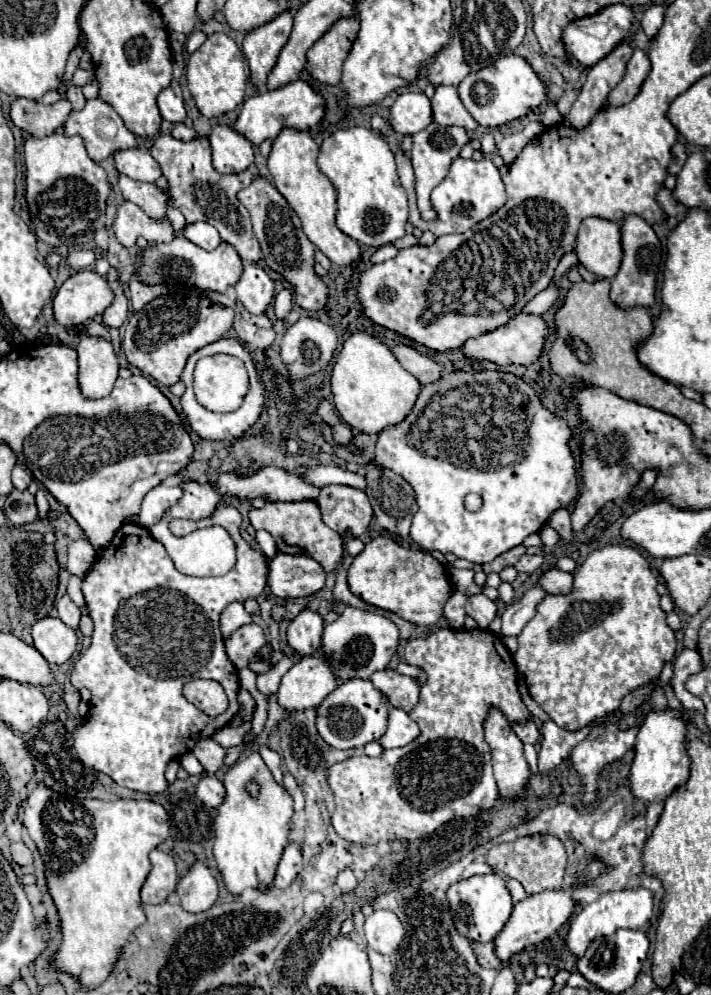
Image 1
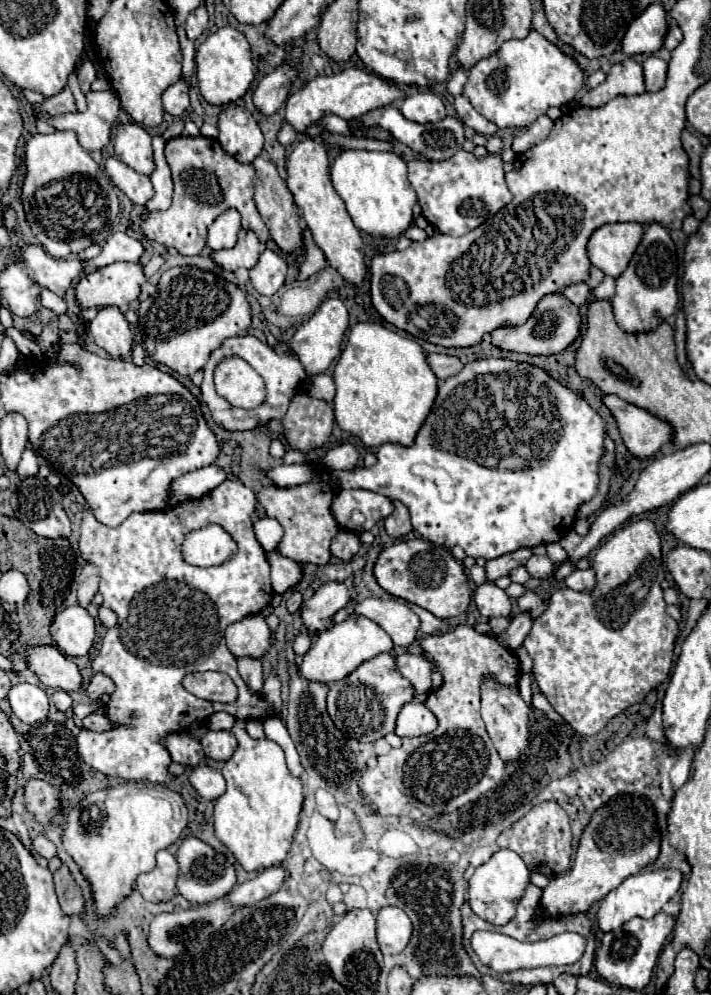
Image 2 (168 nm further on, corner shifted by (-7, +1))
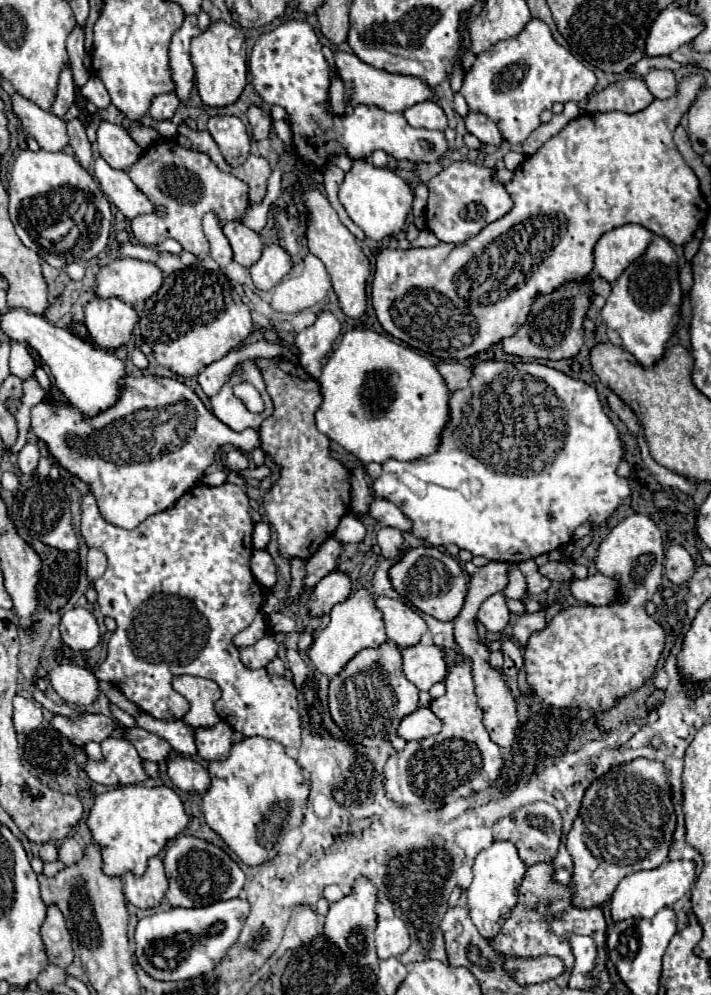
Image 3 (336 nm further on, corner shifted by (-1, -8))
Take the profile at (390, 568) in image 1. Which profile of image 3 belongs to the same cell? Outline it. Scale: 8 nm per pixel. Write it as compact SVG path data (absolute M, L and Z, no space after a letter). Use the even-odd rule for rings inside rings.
M421 545L403 553L403 557L391 565L389 581L401 597L413 603L419 611L439 621L453 621L463 609L463 601L467 595L467 577L459 561L437 547Z

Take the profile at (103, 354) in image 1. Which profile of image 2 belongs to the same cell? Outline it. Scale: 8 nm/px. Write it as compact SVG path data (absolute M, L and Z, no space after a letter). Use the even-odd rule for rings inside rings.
M115 306L99 308L97 316L89 322L89 334L93 336L93 342L111 356L123 356L131 352L133 334L129 330L129 322L123 310Z

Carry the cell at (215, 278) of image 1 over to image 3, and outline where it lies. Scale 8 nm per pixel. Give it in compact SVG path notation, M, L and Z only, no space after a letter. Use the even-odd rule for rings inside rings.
M229 221L229 223L225 223L225 235L231 243L235 263L239 263L247 269L253 263L257 263L257 259L261 257L261 251L263 251L263 243L259 239L259 233L247 229L239 221Z

